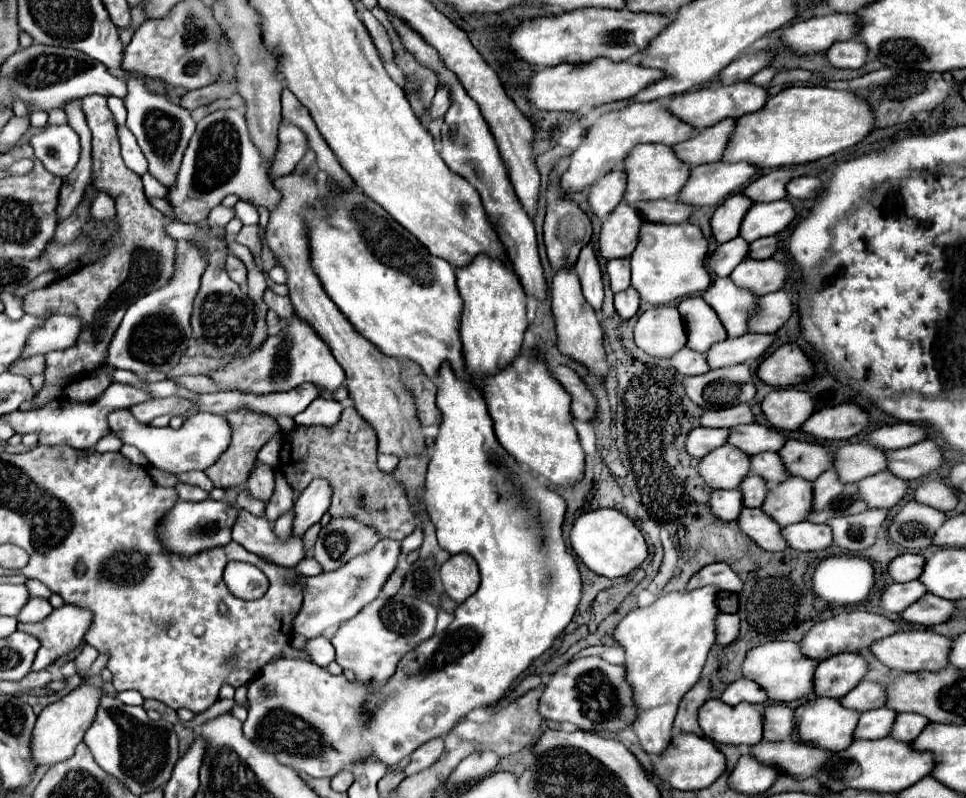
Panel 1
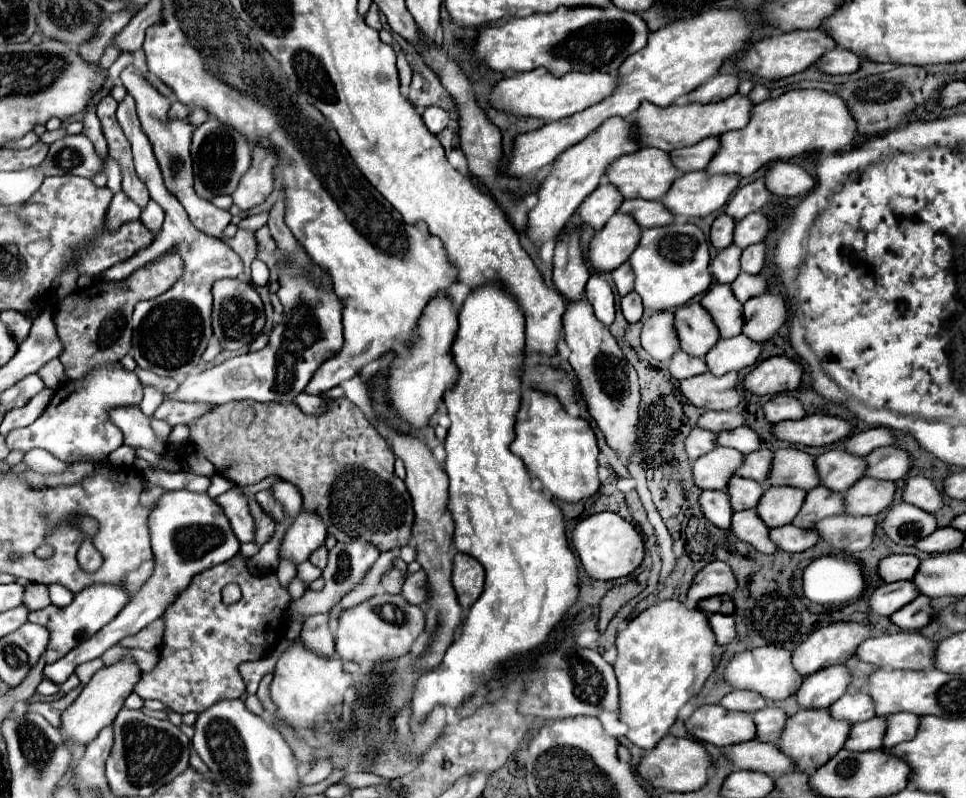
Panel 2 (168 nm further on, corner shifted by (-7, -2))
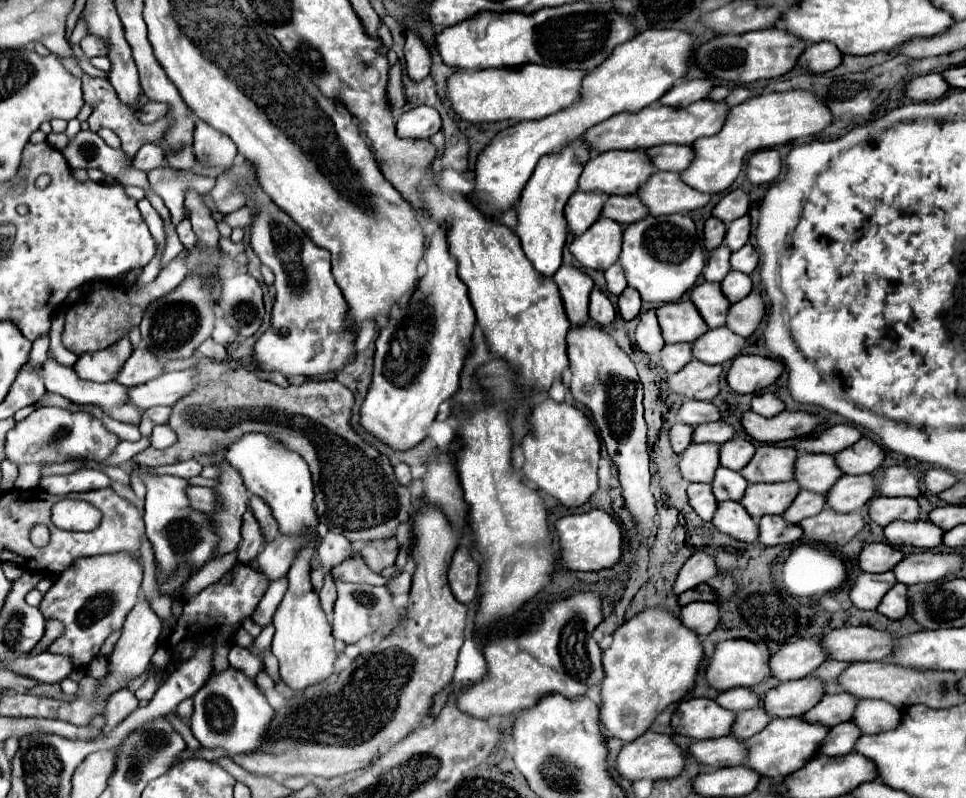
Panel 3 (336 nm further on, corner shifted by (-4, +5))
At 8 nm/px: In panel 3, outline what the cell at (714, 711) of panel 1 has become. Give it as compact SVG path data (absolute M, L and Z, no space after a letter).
M710 698L682 700L672 714L672 728L676 734L690 736L694 740L720 738L732 734L736 714L720 708Z

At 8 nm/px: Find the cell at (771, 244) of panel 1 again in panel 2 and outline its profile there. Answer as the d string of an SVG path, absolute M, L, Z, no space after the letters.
M763 243L747 247L741 255L741 269L749 275L757 275L761 271L763 263L765 263L765 245Z

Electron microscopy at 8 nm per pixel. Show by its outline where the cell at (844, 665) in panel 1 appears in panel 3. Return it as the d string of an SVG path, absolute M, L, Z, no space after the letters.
M808 674L800 680L792 680L792 682L782 682L780 686L772 688L766 694L766 710L772 712L772 716L802 716L808 710L812 710L812 706L816 706L824 696L824 682L814 676Z

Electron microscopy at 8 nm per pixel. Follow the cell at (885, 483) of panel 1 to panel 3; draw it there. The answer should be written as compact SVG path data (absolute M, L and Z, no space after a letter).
M872 474L842 476L832 492L826 494L828 506L836 512L856 512L876 494L876 480Z

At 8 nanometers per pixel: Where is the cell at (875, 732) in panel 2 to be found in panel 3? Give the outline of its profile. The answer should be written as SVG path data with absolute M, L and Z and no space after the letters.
M844 722L838 724L830 730L828 740L824 740L824 744L820 746L820 754L826 756L844 756L848 752L854 750L854 744L860 738L860 728L856 728L854 722Z

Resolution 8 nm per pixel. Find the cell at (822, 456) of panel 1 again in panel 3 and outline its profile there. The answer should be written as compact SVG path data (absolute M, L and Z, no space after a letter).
M760 444L754 458L742 468L748 482L786 482L794 480L796 448L782 448L774 444Z

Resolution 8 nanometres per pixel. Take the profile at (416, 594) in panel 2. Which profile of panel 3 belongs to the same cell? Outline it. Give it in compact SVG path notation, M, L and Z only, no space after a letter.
M402 570L394 580L392 584L388 586L390 592L396 596L396 594L408 594L410 592L410 580L412 580L412 572L408 570Z

